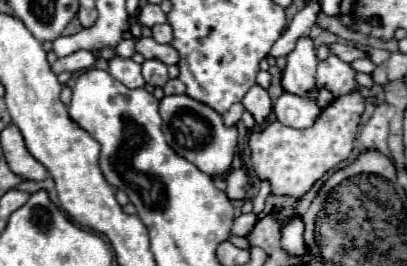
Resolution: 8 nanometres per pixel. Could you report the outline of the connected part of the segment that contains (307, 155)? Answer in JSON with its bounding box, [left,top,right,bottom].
[250,93,364,197]

